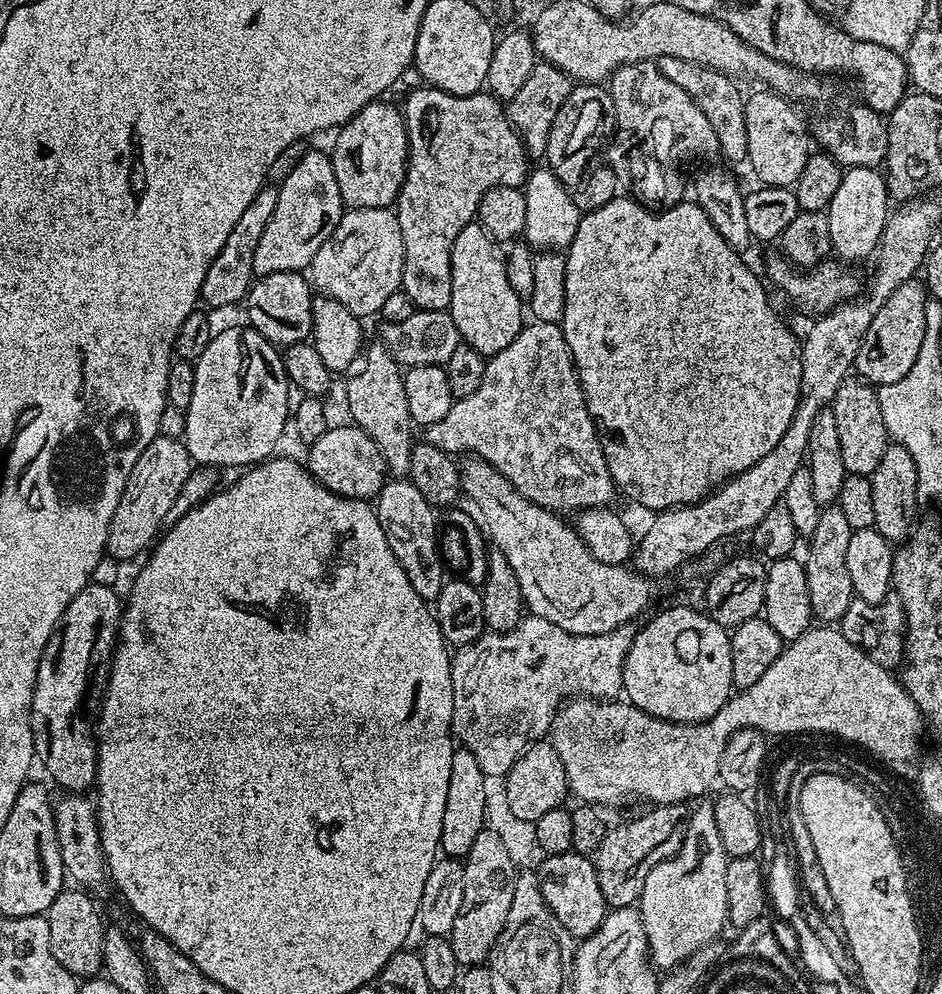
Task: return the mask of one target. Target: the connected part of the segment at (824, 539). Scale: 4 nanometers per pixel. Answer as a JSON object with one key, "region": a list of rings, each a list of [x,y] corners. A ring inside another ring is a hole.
{"region":[[[824,506],[820,510],[818,526],[806,540],[808,557],[803,557],[802,563],[806,570],[806,586],[810,590],[812,615],[817,621],[828,626],[842,620],[847,607],[854,599],[850,573],[846,567],[846,549],[852,531],[854,529],[850,522],[846,522],[846,514],[842,514],[839,506]]]}

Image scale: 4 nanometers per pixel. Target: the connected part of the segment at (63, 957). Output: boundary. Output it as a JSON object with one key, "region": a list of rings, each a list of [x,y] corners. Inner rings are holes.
{"region":[[[72,886],[62,890],[49,906],[46,919],[50,926],[50,954],[71,976],[91,978],[101,975],[104,967],[104,933],[106,923],[87,891]]]}

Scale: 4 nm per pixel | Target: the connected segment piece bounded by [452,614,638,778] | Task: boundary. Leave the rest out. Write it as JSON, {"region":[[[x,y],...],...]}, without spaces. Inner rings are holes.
{"region":[[[531,614],[525,615],[509,632],[485,631],[484,635],[479,636],[473,644],[463,645],[457,651],[460,653],[455,653],[452,656],[452,693],[454,694],[452,736],[458,741],[459,747],[470,750],[470,754],[474,754],[474,758],[478,761],[478,766],[482,766],[482,774],[485,778],[493,778],[492,776],[503,778],[510,770],[510,766],[514,766],[514,762],[519,758],[526,746],[530,746],[533,740],[543,740],[549,735],[552,723],[556,717],[556,711],[559,710],[561,704],[581,696],[590,696],[593,700],[615,700],[623,693],[624,679],[622,678],[622,670],[626,662],[626,654],[634,642],[637,631],[637,625],[631,622],[618,626],[606,634],[575,636],[566,630],[562,630],[562,626],[554,626],[554,622],[546,622],[546,618]]]}

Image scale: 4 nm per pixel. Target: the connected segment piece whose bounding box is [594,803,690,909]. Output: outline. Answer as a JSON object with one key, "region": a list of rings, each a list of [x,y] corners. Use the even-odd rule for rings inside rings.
{"region":[[[658,804],[649,812],[628,820],[625,824],[609,827],[594,857],[598,886],[602,886],[602,898],[609,909],[635,905],[642,894],[646,874],[663,860],[669,860],[682,846],[686,834],[690,808],[683,804]]]}

